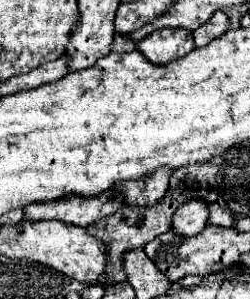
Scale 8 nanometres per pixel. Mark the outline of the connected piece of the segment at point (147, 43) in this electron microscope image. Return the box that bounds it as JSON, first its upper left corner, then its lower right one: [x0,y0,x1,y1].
[136,28,194,64]

